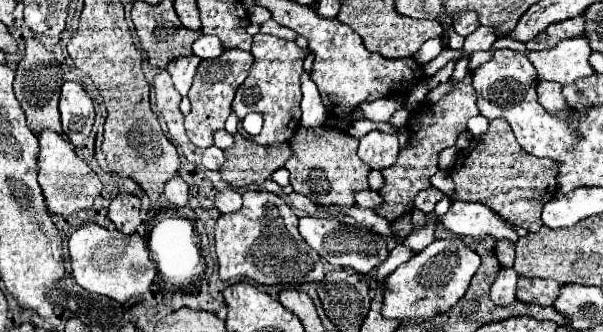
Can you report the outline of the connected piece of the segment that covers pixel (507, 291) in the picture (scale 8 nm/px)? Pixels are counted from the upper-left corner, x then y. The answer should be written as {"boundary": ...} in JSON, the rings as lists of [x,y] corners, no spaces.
{"boundary":[[[512,268],[498,272],[490,288],[490,298],[496,306],[508,306],[516,302],[516,280],[518,280],[518,274]]]}

